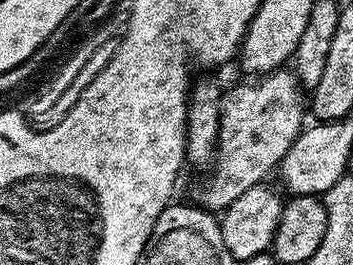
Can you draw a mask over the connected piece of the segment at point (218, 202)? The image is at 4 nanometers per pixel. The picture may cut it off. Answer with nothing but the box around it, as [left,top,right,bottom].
[196,68,307,212]

